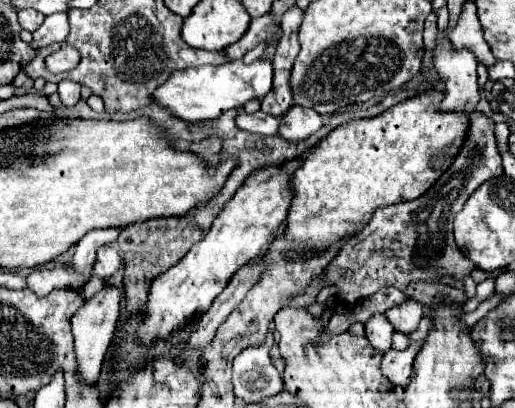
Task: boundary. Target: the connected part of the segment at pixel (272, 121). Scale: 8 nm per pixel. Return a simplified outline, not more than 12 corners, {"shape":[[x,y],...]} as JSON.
{"shape":[[238,112],[236,126],[246,132],[274,136],[280,118]]}

